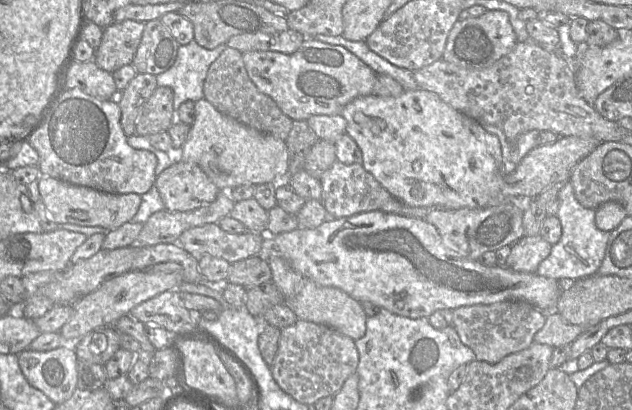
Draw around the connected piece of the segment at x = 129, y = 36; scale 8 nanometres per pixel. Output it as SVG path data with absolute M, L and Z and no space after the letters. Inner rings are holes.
M124 20L103 28L101 43L95 50L94 62L109 73L132 64L141 41L145 23Z

